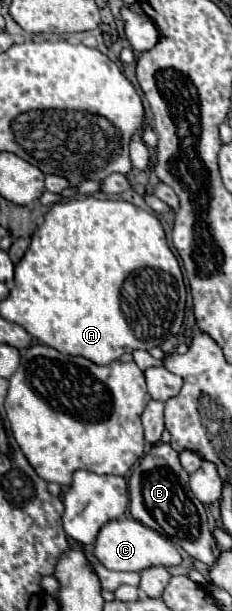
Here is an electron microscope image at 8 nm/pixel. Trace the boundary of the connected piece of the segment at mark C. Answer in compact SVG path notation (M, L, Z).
M119 519L109 521L101 527L95 541L95 557L111 571L143 571L153 565L161 567L177 567L181 565L181 555L173 547L171 541L161 537L157 531L141 525L135 519Z

